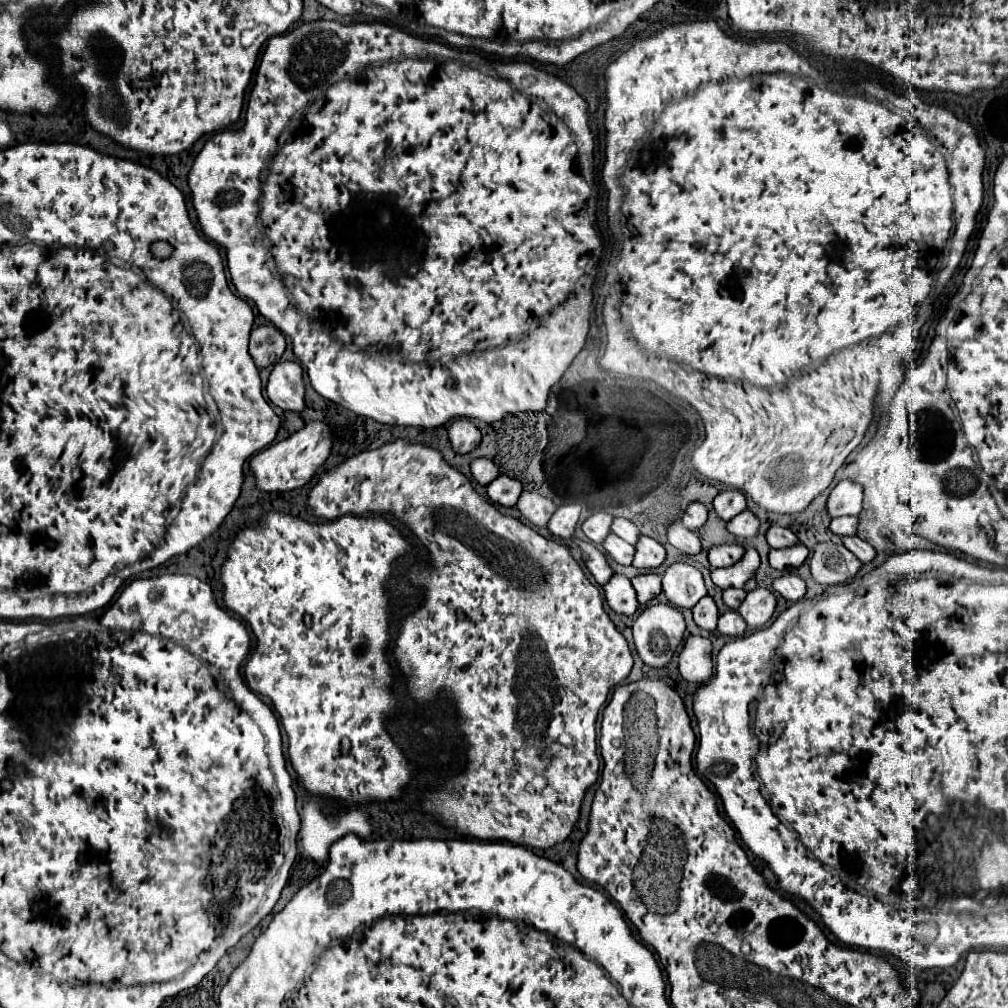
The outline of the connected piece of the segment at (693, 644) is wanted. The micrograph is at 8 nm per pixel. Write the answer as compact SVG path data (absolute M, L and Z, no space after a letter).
M692 635L678 655L678 671L686 681L704 683L712 675L712 643L706 637Z

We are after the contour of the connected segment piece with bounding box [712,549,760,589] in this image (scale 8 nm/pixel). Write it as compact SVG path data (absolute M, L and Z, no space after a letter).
M746 549L742 561L734 563L732 567L726 567L726 569L712 569L712 581L714 581L720 589L744 587L746 581L754 577L758 565L760 565L758 551L756 551L756 549Z

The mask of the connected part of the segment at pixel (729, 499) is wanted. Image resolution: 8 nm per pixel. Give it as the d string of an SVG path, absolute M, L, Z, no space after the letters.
M726 489L726 491L720 491L714 497L712 505L714 505L714 511L718 513L720 519L730 521L734 515L738 515L738 513L742 513L746 509L746 497L740 491Z

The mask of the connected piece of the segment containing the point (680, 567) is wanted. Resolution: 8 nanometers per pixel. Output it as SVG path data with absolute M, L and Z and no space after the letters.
M674 563L666 569L662 591L678 609L692 609L706 595L702 573L688 563Z

